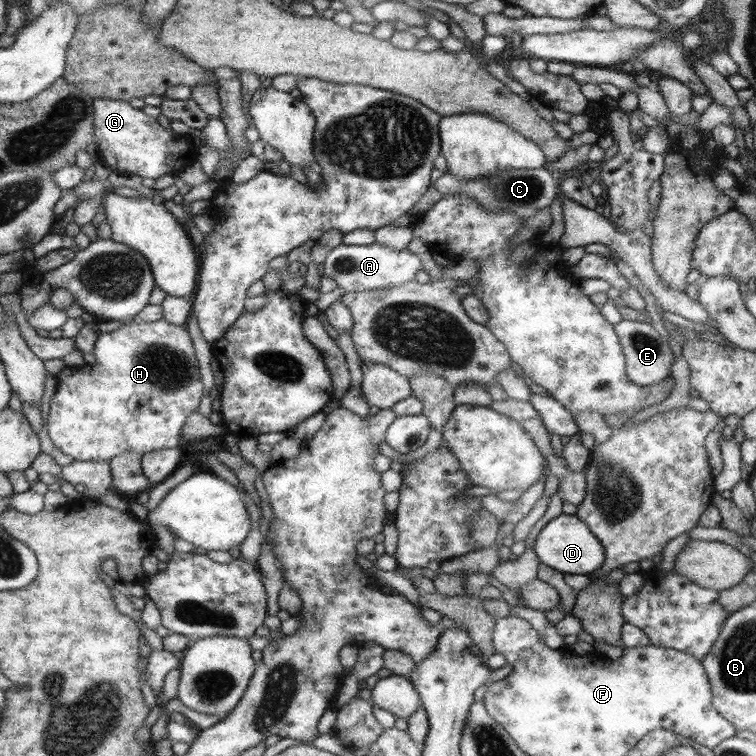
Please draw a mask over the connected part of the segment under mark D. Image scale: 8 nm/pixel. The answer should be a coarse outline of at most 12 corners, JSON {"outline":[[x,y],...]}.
{"outline":[[561,514],[534,541],[537,559],[589,575],[604,548],[583,520]]}

